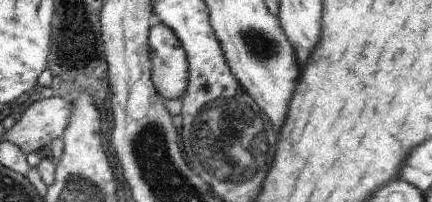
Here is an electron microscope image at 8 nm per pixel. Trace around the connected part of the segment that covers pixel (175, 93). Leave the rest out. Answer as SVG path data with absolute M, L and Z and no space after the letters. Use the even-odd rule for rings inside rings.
M156 24L150 34L153 83L167 100L183 97L188 83L188 64L177 35L164 24Z

